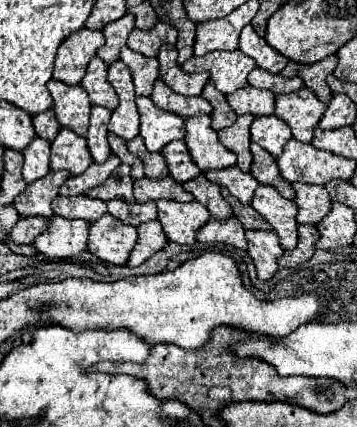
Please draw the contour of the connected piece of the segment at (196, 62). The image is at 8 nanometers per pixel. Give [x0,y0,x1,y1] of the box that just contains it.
[181,50,257,94]

